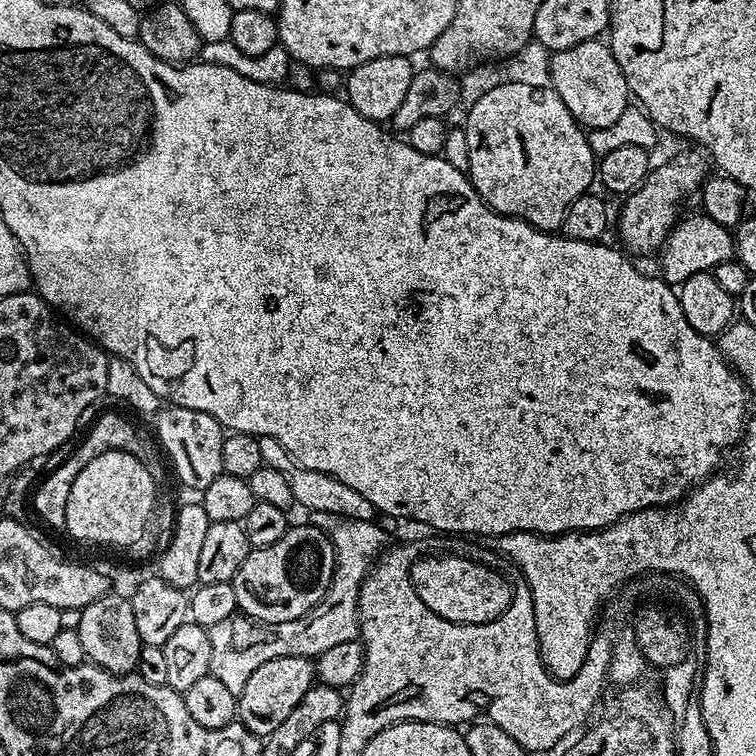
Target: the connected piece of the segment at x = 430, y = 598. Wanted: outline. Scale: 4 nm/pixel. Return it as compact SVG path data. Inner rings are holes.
M428 556L413 561L409 580L418 598L434 613L457 626L488 626L501 619L513 603L514 590L496 571L462 556Z

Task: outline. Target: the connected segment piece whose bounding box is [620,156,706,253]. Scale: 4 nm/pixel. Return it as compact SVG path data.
M680 156L661 168L653 167L644 183L623 201L624 209L620 212L620 236L625 244L623 247L633 248L628 249L633 253L655 253L672 233L672 227L681 215L680 203L683 202L684 195L692 191L695 193L705 179L704 164L696 156Z

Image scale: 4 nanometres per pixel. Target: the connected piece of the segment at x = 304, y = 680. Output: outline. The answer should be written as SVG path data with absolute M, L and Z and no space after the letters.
M287 656L274 658L274 662L265 662L246 678L246 686L238 693L236 714L239 723L246 726L255 736L267 738L271 732L287 718L294 706L302 702L302 694L310 690L314 683L314 664L306 656Z

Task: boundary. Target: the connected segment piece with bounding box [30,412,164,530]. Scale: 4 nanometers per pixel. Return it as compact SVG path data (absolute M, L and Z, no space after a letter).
M116 412L102 413L93 422L92 429L85 434L84 441L48 477L45 478L44 476L35 485L34 491L30 496L30 504L34 509L35 515L37 512L50 527L58 528L58 530L63 529L66 522L66 502L70 498L70 486L74 486L74 478L78 478L78 474L82 474L82 466L87 466L94 458L98 458L98 454L109 450L114 452L129 452L134 458L142 461L147 468L152 469L153 480L157 482L163 481L164 472L158 468L160 460L162 464L162 456L155 447L153 448L148 445L147 438L140 436L139 430L126 417L119 416Z

